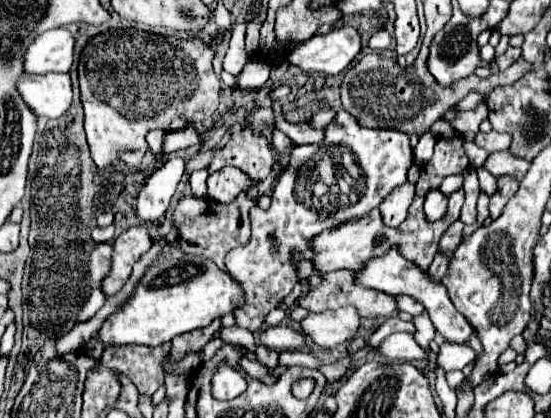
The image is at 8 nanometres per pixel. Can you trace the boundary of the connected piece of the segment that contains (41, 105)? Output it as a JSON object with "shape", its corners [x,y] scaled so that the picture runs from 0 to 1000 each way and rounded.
{"shape":[[[40,177],[29,215],[65,278],[109,282],[131,249],[127,177]]]}

